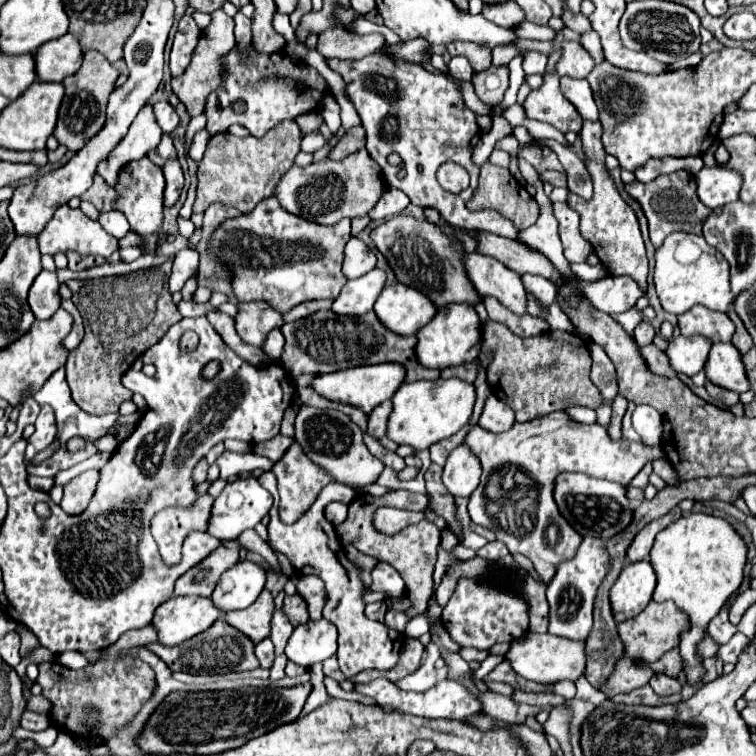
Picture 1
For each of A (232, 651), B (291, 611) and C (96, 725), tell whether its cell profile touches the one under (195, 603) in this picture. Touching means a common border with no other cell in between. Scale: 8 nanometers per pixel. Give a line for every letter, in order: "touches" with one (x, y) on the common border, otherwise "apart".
A: touches (188, 638)
B: apart
C: touches (155, 631)

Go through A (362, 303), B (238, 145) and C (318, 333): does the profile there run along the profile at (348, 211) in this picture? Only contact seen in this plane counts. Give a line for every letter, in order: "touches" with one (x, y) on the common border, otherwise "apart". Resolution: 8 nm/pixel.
A: apart
B: touches (279, 179)
C: apart

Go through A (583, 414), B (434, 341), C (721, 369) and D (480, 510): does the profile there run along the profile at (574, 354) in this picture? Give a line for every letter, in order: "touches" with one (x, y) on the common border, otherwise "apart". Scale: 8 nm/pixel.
A: touches (580, 405)
B: touches (480, 338)
C: apart
D: touches (539, 416)

